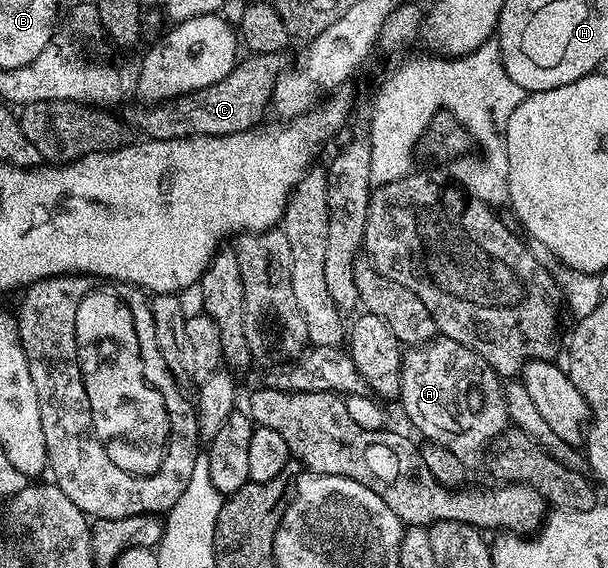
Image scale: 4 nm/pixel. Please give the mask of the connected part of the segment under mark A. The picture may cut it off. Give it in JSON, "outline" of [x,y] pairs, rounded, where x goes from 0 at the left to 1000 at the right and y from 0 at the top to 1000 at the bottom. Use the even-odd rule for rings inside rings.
{"outline":[[[715,593],[663,623],[658,711],[696,775],[730,783],[750,805],[775,812],[836,750],[829,681],[819,674],[822,662],[776,614],[748,597]]]}

